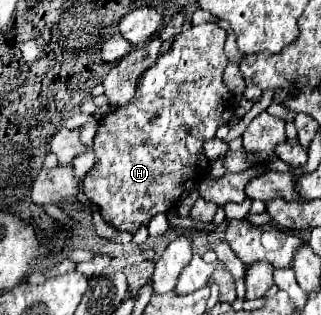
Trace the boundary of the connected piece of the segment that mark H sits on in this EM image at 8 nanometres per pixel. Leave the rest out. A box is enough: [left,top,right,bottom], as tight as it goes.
[83,24,233,234]

